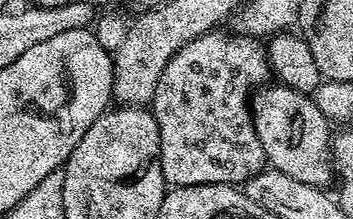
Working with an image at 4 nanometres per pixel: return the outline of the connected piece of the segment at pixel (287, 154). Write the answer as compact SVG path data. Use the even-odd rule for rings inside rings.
M269 83L254 92L251 98L251 108L253 111L253 126L259 135L259 143L263 143L263 151L265 152L266 162L268 162L272 168L278 169L278 171L283 175L291 175L295 179L299 179L299 183L307 183L308 185L315 185L318 187L328 186L328 181L331 180L332 182L334 180L335 172L333 159L331 156L331 132L329 133L331 121L325 117L323 111L321 111L319 107L316 106L314 98L310 96L310 94L300 93L294 89L289 89L286 85L282 85L280 83Z

